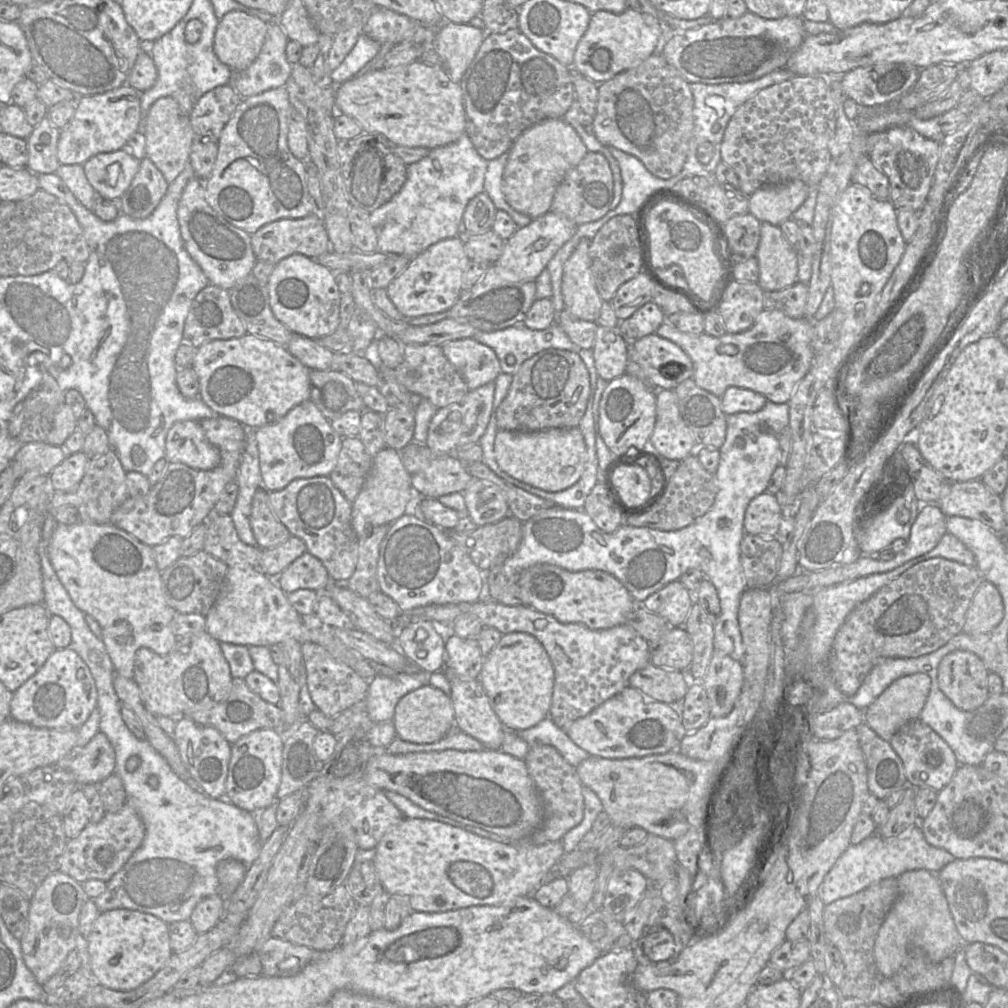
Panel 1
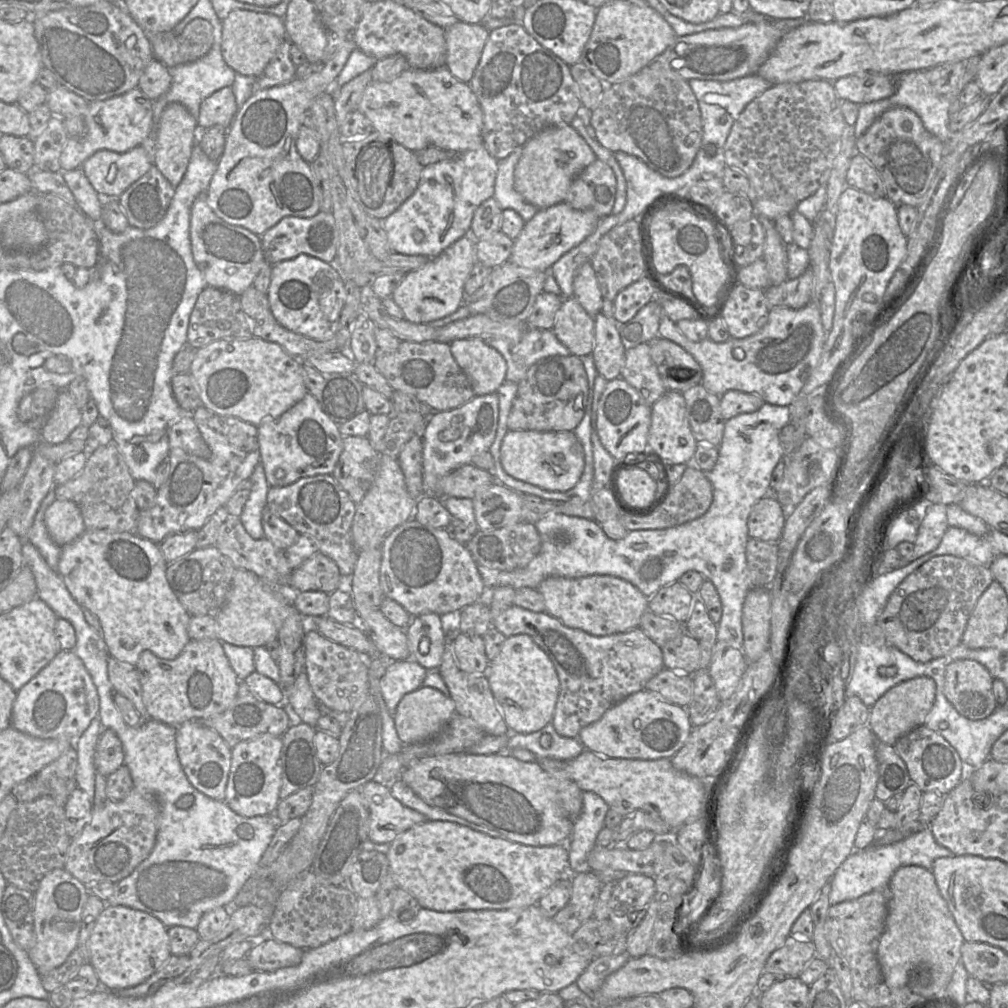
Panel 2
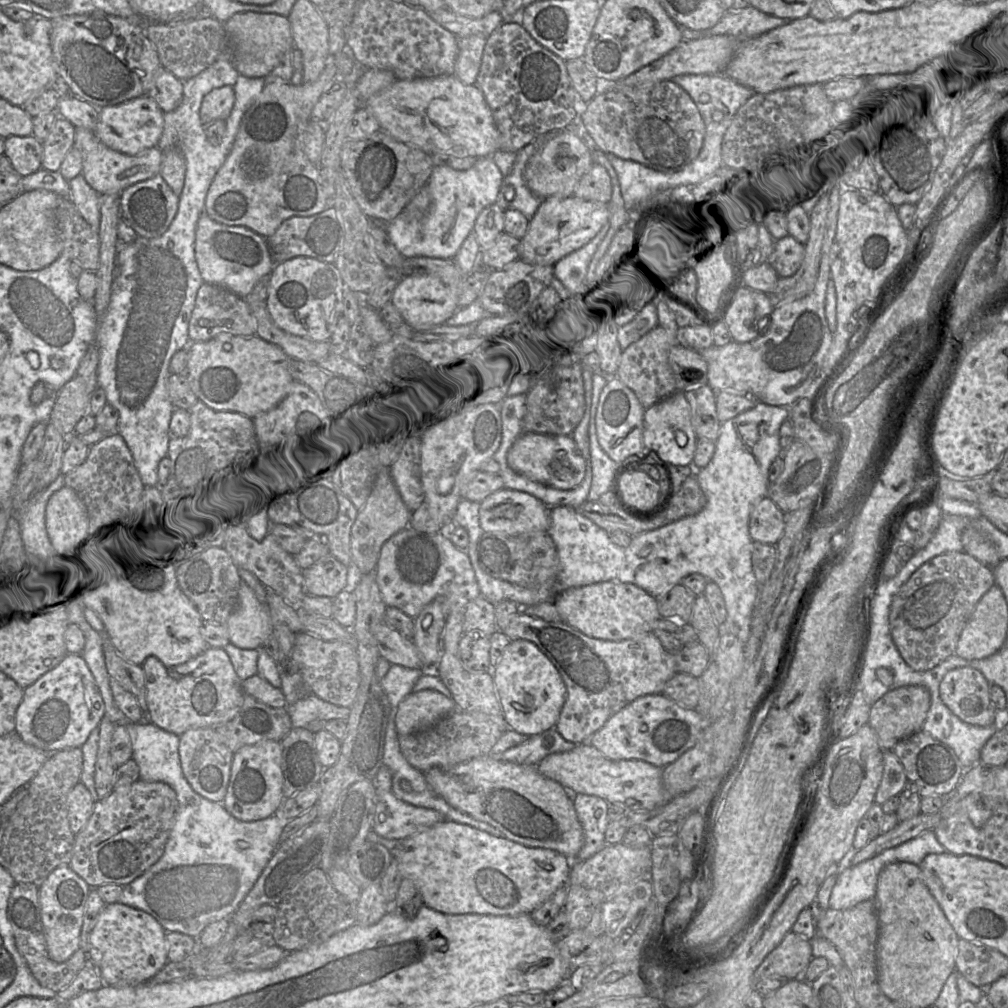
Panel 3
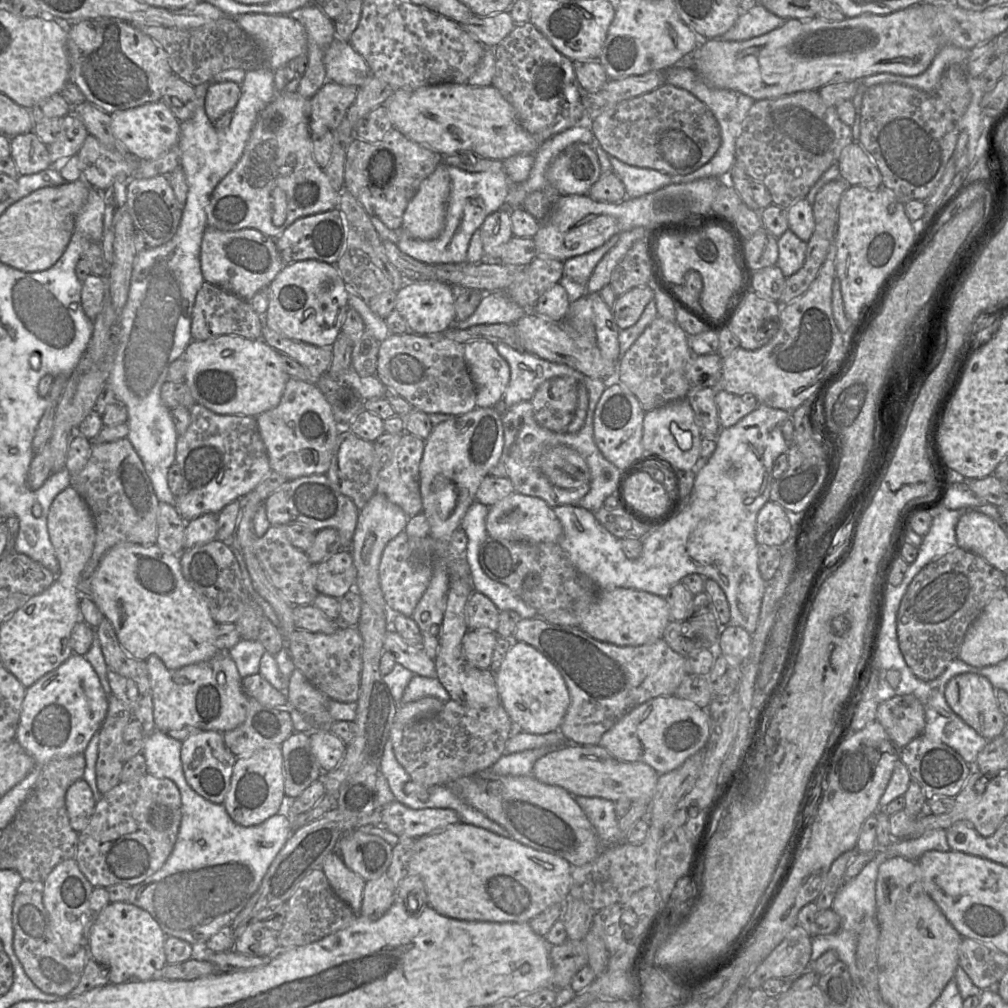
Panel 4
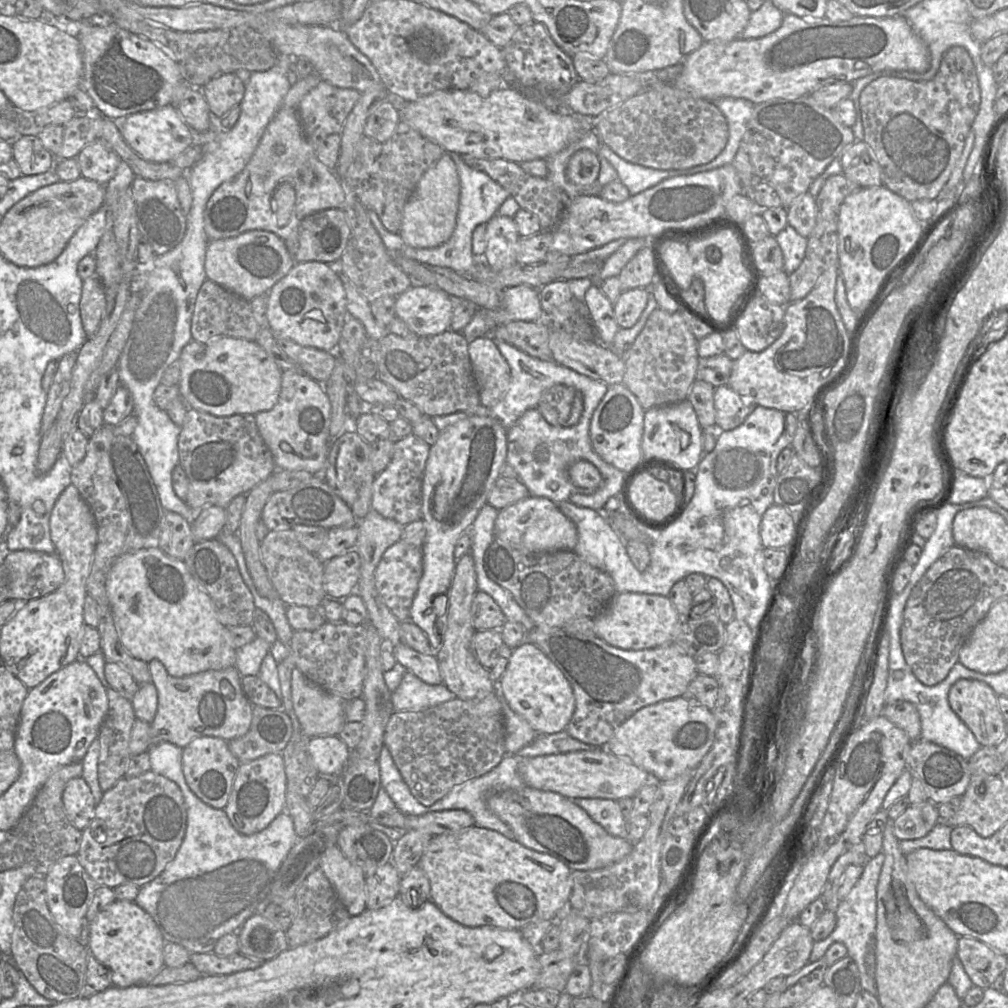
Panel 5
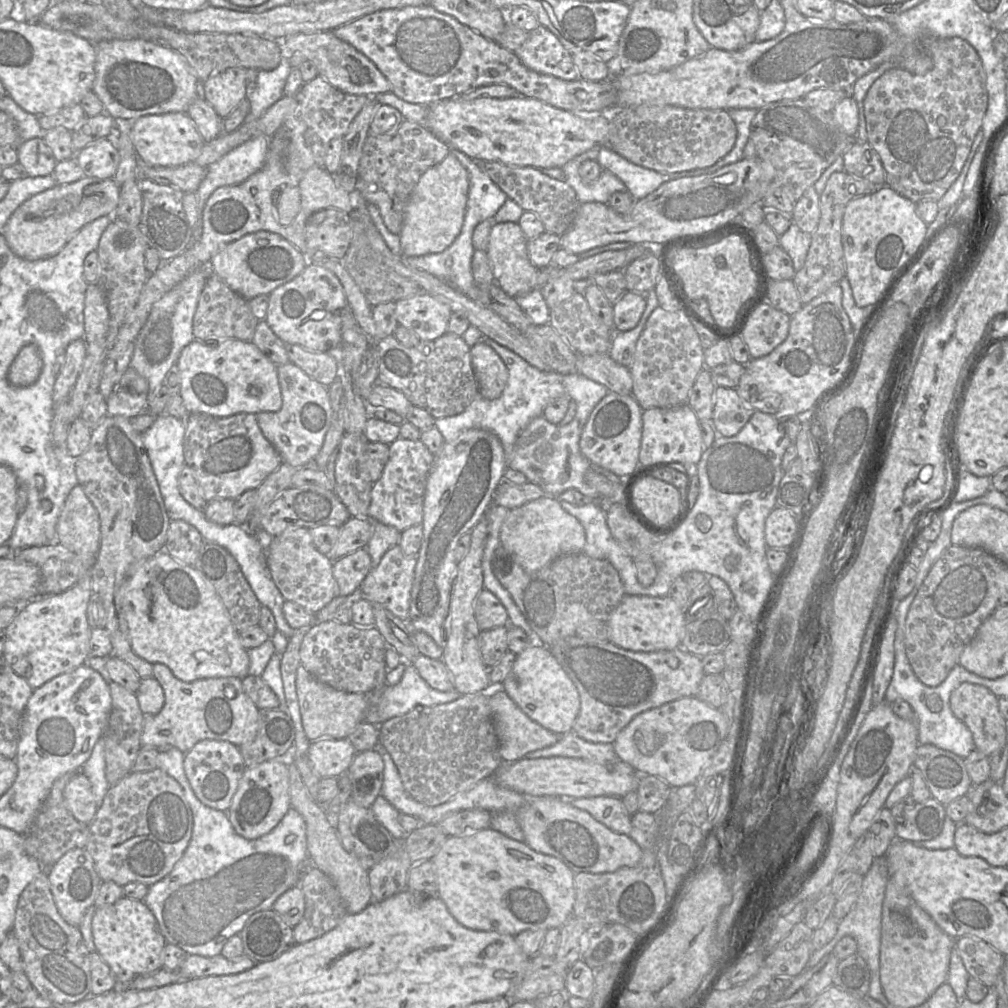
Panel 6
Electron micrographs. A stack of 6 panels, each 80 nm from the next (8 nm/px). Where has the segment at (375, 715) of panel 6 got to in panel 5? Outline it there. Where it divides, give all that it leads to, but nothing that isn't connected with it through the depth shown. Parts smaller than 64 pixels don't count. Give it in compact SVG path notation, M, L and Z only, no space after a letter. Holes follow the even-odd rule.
M406 671L400 685L391 692L395 712L423 711L456 698L443 683L430 685Z

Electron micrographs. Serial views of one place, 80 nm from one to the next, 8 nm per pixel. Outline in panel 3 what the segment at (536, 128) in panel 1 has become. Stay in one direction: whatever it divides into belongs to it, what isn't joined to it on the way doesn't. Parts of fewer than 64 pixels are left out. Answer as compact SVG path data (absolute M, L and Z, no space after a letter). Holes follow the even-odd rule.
M564 129L555 133L530 158L524 171L525 182L540 199L574 196L575 187L593 164L592 153L584 141L570 129Z

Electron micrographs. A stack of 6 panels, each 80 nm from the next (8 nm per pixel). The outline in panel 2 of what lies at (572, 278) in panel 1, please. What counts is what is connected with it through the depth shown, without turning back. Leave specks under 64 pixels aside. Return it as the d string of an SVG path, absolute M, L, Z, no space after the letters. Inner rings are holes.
M591 262L577 270L573 280L573 297L594 318L601 312L603 297Z

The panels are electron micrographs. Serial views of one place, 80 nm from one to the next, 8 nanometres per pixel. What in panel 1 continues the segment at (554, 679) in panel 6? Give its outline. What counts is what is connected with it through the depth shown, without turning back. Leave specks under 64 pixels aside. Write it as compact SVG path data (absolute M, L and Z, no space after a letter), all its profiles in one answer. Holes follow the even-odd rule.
M510 632L484 657L478 680L491 706L506 729L531 728L549 716L554 668L542 644L531 634Z

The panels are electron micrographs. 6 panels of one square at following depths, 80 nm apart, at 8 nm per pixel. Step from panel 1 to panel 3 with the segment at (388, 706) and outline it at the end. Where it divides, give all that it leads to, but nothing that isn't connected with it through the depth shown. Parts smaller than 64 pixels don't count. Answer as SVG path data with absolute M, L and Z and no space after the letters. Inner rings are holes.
M391 664L388 673L381 679L381 686L394 709L410 693L417 680L424 673L422 668L407 668L398 664Z

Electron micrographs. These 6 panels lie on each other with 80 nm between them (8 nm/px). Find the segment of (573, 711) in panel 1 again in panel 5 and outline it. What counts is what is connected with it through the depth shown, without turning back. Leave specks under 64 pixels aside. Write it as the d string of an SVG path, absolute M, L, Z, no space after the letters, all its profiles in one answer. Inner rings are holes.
M546 624L534 626L526 633L523 642L532 643L542 650L569 681L575 697L575 709L565 731L593 747L606 747L618 727L639 709L683 696L690 682L699 674L694 657L682 652L674 643L642 650L623 650L597 636L586 636Z

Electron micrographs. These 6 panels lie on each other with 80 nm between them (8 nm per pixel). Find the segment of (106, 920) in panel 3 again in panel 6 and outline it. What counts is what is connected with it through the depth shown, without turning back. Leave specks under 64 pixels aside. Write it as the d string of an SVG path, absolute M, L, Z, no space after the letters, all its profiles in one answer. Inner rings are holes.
M122 896L114 903L96 908L91 929L95 951L110 967L119 986L127 986L135 977L162 967L162 951L167 941L143 900Z

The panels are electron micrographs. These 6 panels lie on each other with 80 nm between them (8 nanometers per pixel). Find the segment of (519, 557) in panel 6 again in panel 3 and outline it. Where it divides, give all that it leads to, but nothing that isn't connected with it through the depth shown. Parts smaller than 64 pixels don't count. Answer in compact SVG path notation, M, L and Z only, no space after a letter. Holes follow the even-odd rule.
M504 487L480 502L479 522L484 532L515 535L532 531L547 531L550 526L550 511L546 505L529 493Z

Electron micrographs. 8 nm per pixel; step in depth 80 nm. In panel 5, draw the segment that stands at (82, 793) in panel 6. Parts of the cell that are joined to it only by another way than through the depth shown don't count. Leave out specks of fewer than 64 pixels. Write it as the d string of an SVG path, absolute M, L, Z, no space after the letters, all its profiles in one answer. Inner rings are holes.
M82 776L67 782L62 801L70 823L81 831L86 828L94 815L96 804L90 787Z

